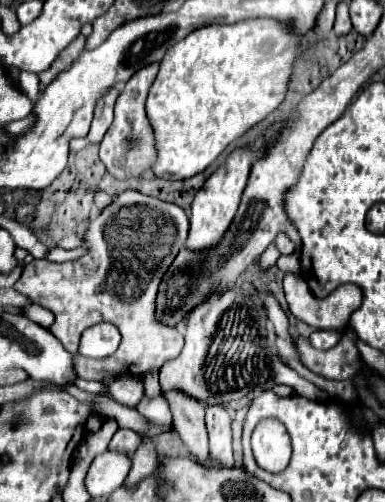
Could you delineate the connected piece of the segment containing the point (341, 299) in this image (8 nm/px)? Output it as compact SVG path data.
M286 273L283 279L284 293L287 295L287 303L289 303L289 311L305 321L307 325L315 327L315 329L345 329L349 323L349 317L353 311L357 311L361 307L363 301L363 291L361 287L353 285L353 283L345 283L341 287L337 287L331 295L319 299L311 293L311 289L307 287L307 283L300 274Z

